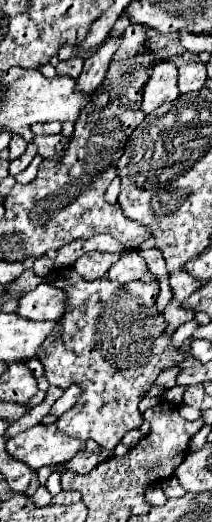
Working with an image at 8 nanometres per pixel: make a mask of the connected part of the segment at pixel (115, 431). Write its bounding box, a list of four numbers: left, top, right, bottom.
[38,268,190,450]

